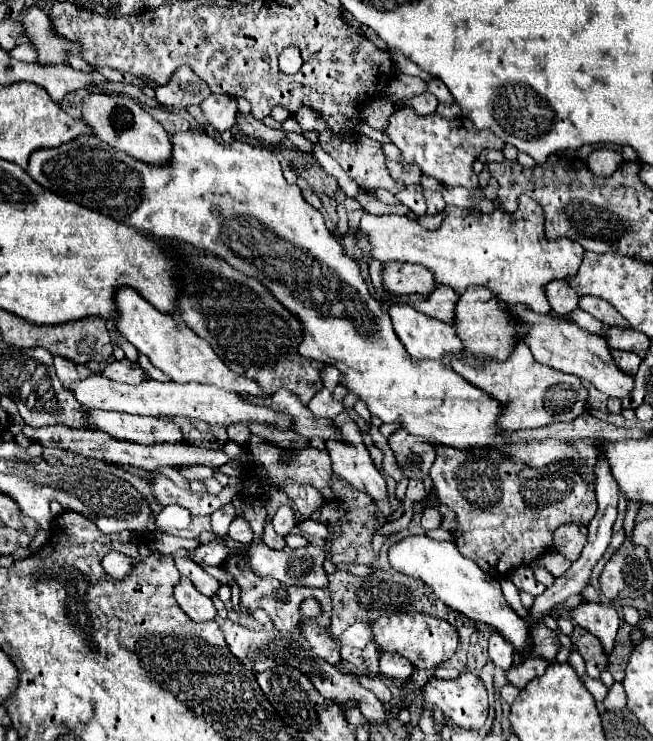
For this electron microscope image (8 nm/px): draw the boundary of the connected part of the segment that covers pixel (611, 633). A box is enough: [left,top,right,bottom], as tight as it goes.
[570,603,618,653]

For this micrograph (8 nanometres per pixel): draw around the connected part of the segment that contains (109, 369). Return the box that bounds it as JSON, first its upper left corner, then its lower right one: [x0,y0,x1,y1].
[104,359,148,385]

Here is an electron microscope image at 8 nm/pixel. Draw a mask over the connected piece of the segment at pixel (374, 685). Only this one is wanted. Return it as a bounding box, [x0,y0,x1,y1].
[340,669,392,703]

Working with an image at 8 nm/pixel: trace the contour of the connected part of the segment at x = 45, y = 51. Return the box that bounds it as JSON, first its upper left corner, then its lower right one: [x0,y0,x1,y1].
[22,5,82,65]

